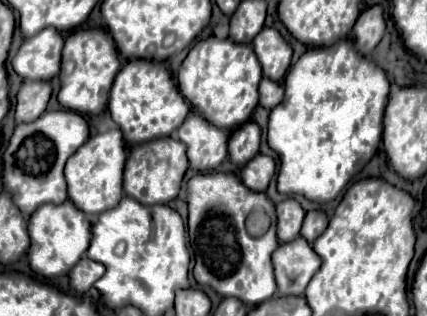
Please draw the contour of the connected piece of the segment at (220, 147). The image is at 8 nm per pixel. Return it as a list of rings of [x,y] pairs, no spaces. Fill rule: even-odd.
[[[191,111],[187,121],[179,127],[177,137],[187,145],[189,167],[193,171],[209,173],[217,169],[227,157],[229,135],[203,121],[203,117],[199,117],[195,111]]]

